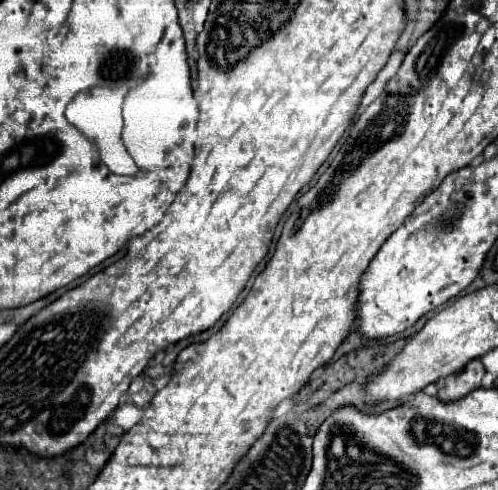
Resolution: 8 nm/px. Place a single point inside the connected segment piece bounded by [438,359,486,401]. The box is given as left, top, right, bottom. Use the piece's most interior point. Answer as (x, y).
(457, 385)

